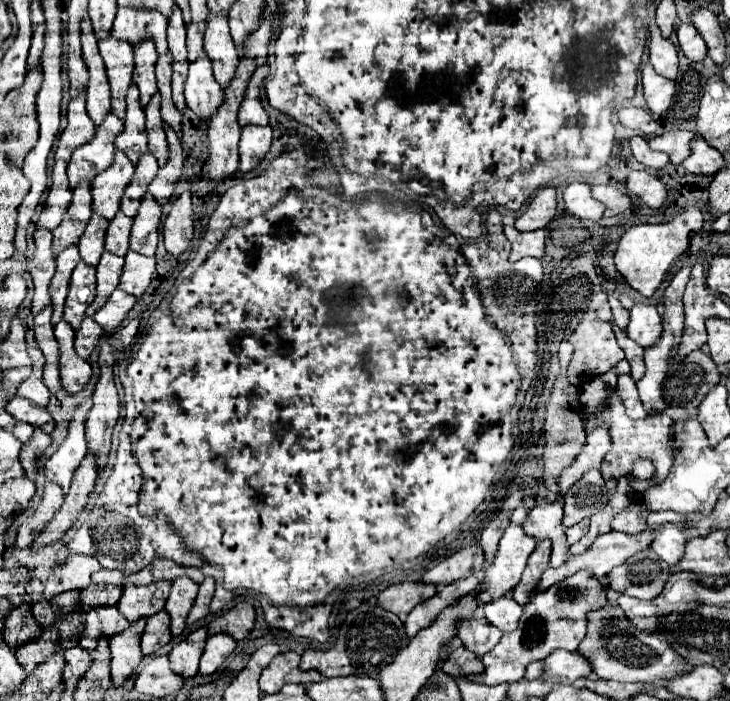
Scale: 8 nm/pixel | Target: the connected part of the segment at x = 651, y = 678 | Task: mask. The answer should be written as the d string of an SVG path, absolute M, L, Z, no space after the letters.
M618 594L614 598L610 598L610 604L606 608L600 608L600 610L588 614L588 632L586 632L586 638L580 642L578 652L594 664L594 672L604 680L642 682L642 684L658 684L660 680L670 680L670 678L676 678L678 674L686 674L686 670L690 670L690 664L684 658L680 658L680 654L662 636L646 634L646 632L640 632L638 628L634 628L624 618L624 612L620 610L620 606L614 602L616 598L618 598Z

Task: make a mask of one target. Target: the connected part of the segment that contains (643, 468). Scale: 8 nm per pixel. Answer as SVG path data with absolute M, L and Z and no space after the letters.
M638 460L634 464L634 472L632 472L634 478L638 478L638 480L650 480L652 474L654 474L654 466L652 466L650 460Z

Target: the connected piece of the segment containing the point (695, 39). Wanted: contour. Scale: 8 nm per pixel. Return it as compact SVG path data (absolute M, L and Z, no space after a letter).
M682 24L676 34L678 34L678 42L680 42L682 52L684 52L692 62L704 60L708 48L706 48L704 38L700 36L700 32L698 32L692 24Z

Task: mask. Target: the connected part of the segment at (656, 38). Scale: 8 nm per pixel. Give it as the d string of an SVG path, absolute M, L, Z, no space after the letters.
M656 22L650 24L650 64L664 78L674 80L676 74L678 74L676 46L670 40L662 38Z

